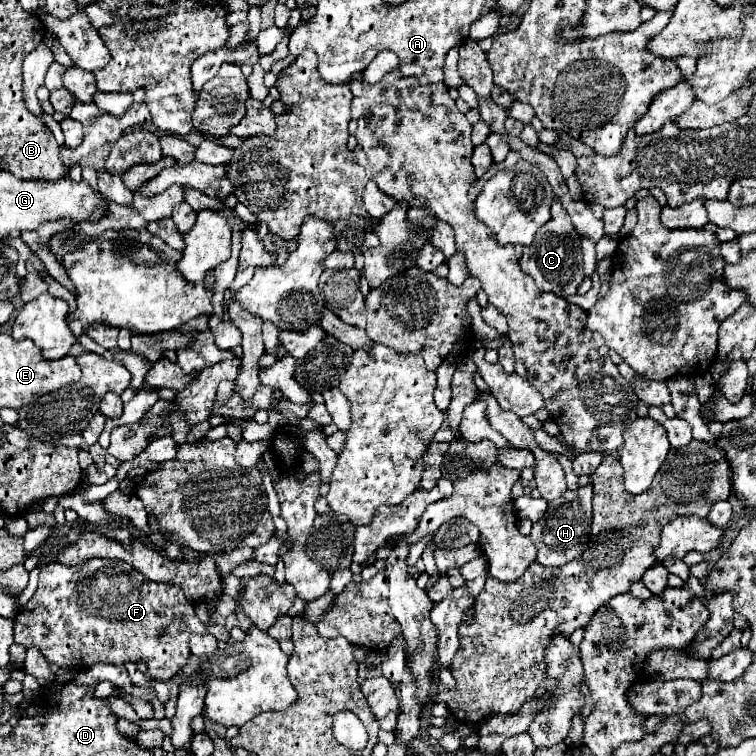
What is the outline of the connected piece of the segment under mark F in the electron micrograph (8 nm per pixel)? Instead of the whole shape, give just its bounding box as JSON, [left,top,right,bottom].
[14,559,206,681]

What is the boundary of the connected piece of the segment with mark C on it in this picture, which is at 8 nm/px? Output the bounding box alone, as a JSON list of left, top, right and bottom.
[520,197,584,297]

